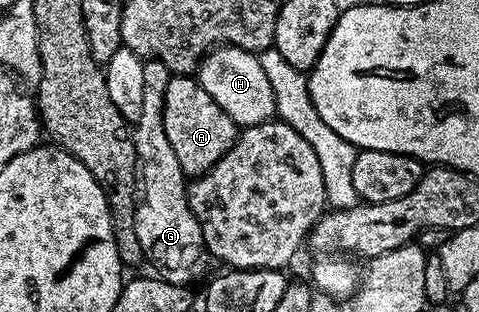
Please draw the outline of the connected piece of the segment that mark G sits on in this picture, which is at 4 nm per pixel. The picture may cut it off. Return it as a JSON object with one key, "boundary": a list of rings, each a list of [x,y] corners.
{"boundary":[[[144,61],[144,105],[138,122],[132,127],[134,144],[140,164],[140,202],[134,218],[136,237],[140,237],[142,254],[155,267],[157,274],[166,283],[186,287],[198,271],[198,262],[206,251],[206,242],[200,225],[190,208],[188,179],[182,174],[176,152],[168,145],[168,133],[164,133],[164,93],[172,78],[163,62]]]}

